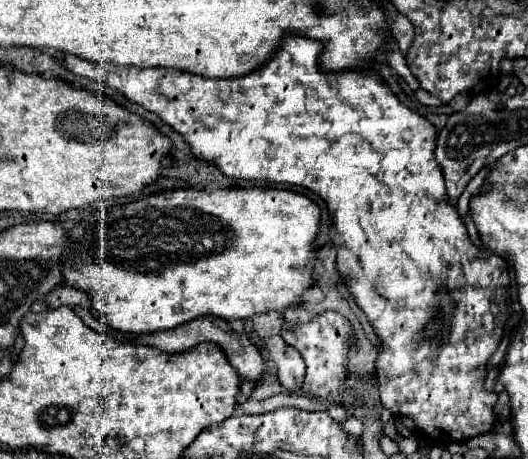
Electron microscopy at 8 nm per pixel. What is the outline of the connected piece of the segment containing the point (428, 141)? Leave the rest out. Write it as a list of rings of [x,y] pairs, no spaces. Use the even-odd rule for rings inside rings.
[[[288,36],[282,42],[282,48],[274,54],[274,58],[264,64],[262,68],[258,68],[252,74],[240,76],[240,78],[232,78],[232,80],[214,80],[214,78],[202,78],[190,72],[182,72],[176,68],[136,68],[136,66],[114,66],[114,64],[98,64],[98,62],[88,62],[82,58],[76,58],[72,54],[58,54],[56,58],[60,60],[62,66],[66,66],[68,70],[72,70],[78,76],[84,78],[92,78],[96,82],[104,82],[116,90],[120,90],[130,102],[140,104],[142,108],[146,108],[148,112],[154,112],[156,116],[160,116],[160,120],[168,126],[172,126],[178,134],[184,136],[186,144],[190,146],[190,152],[194,154],[194,158],[214,164],[220,168],[222,174],[230,176],[230,178],[242,178],[242,180],[270,180],[270,182],[292,182],[296,186],[308,188],[312,192],[316,192],[328,206],[328,212],[332,216],[332,232],[330,232],[330,240],[336,248],[336,270],[338,274],[344,278],[344,284],[348,286],[350,294],[354,296],[356,304],[364,310],[368,322],[372,324],[376,336],[380,338],[380,354],[376,358],[376,378],[378,378],[378,390],[380,390],[380,402],[384,408],[388,408],[392,412],[392,416],[408,416],[414,420],[414,434],[424,436],[424,438],[440,438],[440,440],[450,440],[450,442],[468,442],[470,438],[482,436],[486,434],[492,426],[494,426],[494,406],[498,400],[498,394],[494,390],[486,390],[484,388],[484,370],[494,354],[494,350],[500,344],[502,338],[502,330],[504,324],[510,316],[510,308],[506,308],[504,298],[508,298],[508,286],[510,286],[510,276],[508,276],[508,268],[504,260],[496,260],[496,254],[486,254],[486,250],[474,248],[472,250],[472,241],[468,231],[465,228],[463,220],[458,216],[456,206],[450,204],[448,192],[446,192],[446,184],[444,184],[444,174],[442,168],[438,166],[436,158],[434,158],[434,150],[436,150],[436,128],[428,122],[428,119],[410,108],[402,110],[402,118],[398,118],[398,98],[390,92],[390,88],[380,82],[380,78],[372,72],[342,72],[342,74],[324,74],[318,70],[318,54],[322,52],[322,42],[318,40],[310,40],[304,36]],[[440,290],[446,290],[450,294],[452,300],[452,316],[450,316],[450,334],[446,338],[446,342],[442,340],[442,324],[444,324],[444,310],[442,310],[442,298],[440,298]],[[484,314],[494,316],[496,320],[496,328],[492,334],[486,334],[484,326],[482,326],[482,316]],[[438,322],[440,328],[436,332],[434,338],[426,336],[426,328]]]

